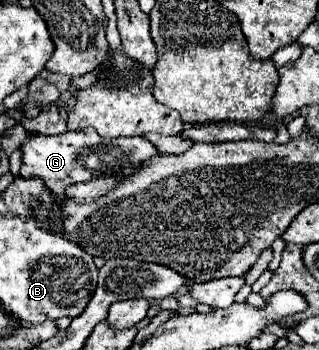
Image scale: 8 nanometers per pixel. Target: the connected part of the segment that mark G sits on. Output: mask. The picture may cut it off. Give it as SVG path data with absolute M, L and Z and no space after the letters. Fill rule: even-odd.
M93 128L77 130L77 132L63 132L59 136L31 136L21 144L23 150L23 166L21 176L37 176L45 182L45 186L57 196L65 198L65 190L71 184L87 182L93 178L105 178L105 176L131 176L133 172L139 172L147 160L157 156L157 148L143 136L131 136L131 138L101 138Z

